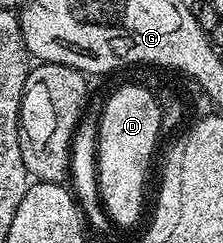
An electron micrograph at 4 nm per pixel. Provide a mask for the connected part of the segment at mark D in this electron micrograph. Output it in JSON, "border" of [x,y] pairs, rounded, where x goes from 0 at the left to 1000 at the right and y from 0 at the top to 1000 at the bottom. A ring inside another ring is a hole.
{"border":[[[547,350],[493,403],[471,403],[439,502],[439,761],[457,848],[498,914],[529,926],[601,926],[637,893],[655,844],[655,724],[673,712],[673,658],[709,564],[731,560],[726,440],[704,395],[686,399],[637,350]]]}

